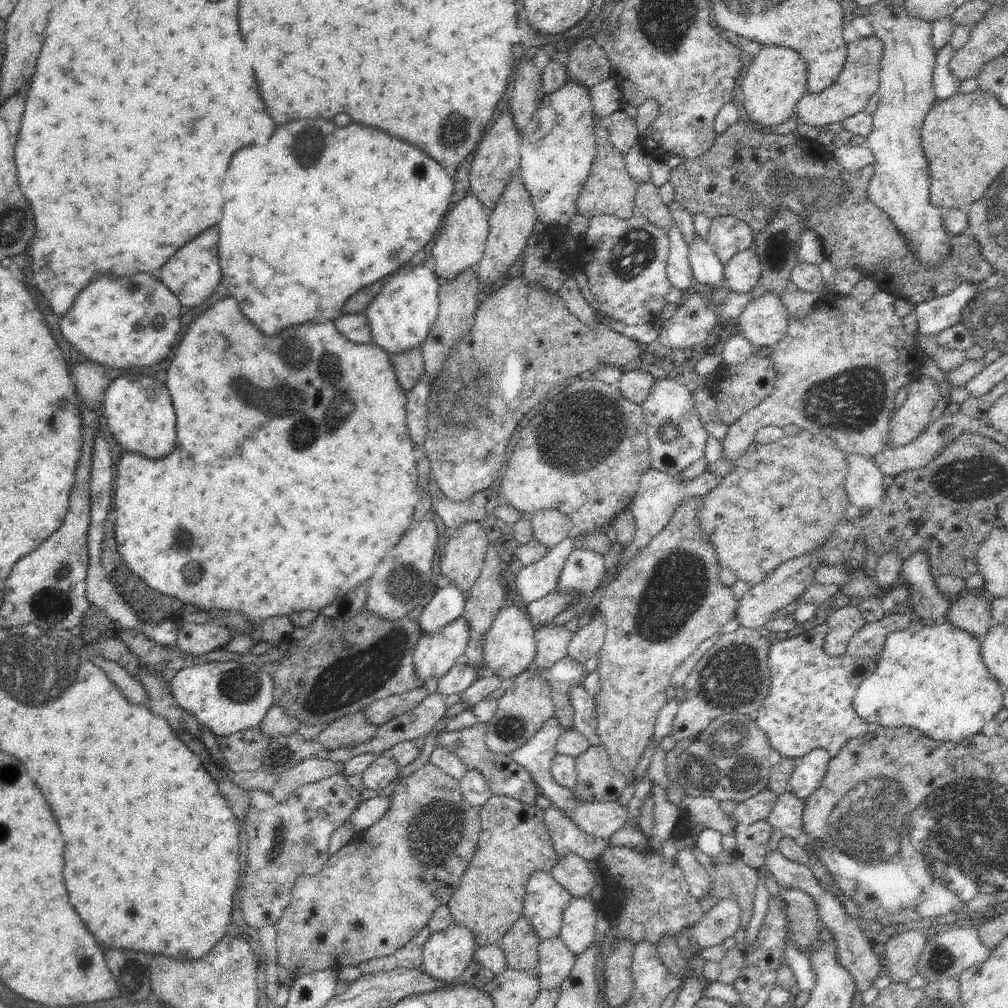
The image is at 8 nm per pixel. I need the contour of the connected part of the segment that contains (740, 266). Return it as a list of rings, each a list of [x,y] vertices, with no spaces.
[[[754,248],[738,251],[725,266],[725,291],[746,294],[761,277],[762,267]]]

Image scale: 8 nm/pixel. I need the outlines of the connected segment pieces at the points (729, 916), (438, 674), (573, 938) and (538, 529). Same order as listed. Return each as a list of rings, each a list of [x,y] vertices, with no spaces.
[[[722,899],[705,911],[693,926],[691,936],[700,949],[721,944],[738,930],[741,913],[740,905],[734,899]]]
[[[460,616],[433,635],[422,635],[413,652],[416,676],[423,682],[439,680],[462,660],[469,641],[467,620]]]
[[[572,897],[563,912],[559,937],[576,957],[586,952],[594,942],[597,911],[598,905],[589,897]]]
[[[561,508],[538,511],[529,520],[533,530],[533,538],[549,549],[573,533],[572,522]]]

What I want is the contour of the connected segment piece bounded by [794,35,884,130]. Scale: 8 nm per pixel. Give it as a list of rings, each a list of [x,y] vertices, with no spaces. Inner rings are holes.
[[[875,35],[848,43],[846,60],[838,78],[822,92],[806,92],[802,95],[798,101],[794,118],[798,120],[799,124],[807,124],[822,130],[825,126],[842,122],[844,119],[864,111],[872,94],[879,90],[883,54],[883,42]]]

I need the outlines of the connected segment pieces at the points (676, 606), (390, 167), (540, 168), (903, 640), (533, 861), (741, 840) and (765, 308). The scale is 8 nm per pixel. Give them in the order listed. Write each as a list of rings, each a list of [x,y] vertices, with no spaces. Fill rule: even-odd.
[[[704,496],[685,500],[675,510],[669,523],[645,547],[634,553],[605,588],[595,611],[603,617],[607,628],[598,654],[601,689],[595,697],[596,734],[606,747],[613,767],[629,777],[655,734],[658,715],[671,695],[669,686],[674,671],[702,642],[735,618],[739,605],[732,589],[720,580],[722,566],[718,553],[701,527],[700,512],[703,506]]]
[[[320,118],[298,120],[292,124],[280,126],[266,146],[260,146],[260,148],[246,146],[240,152],[236,152],[224,176],[224,186],[222,186],[224,214],[218,224],[218,230],[220,230],[218,258],[220,258],[221,270],[219,283],[223,284],[230,296],[238,300],[242,314],[248,320],[252,320],[258,326],[258,330],[266,336],[279,335],[284,328],[298,327],[298,324],[303,325],[306,322],[314,324],[334,322],[344,315],[345,302],[354,296],[354,293],[405,267],[420,250],[426,248],[426,244],[432,240],[436,231],[440,230],[446,214],[451,209],[450,198],[454,194],[454,183],[454,178],[446,173],[444,167],[440,166],[436,160],[432,160],[430,156],[426,156],[422,150],[370,126],[348,124],[338,130],[334,122],[326,122]]]
[[[566,82],[560,90],[543,97],[532,120],[521,132],[521,159],[516,176],[531,196],[537,219],[550,226],[564,227],[576,219],[577,200],[597,155],[593,128],[598,120],[589,92],[585,86]]]
[[[916,619],[903,631],[892,631],[878,656],[878,666],[858,687],[853,700],[858,716],[879,727],[914,727],[931,739],[950,743],[974,738],[1002,710],[1004,690],[983,663],[981,640],[942,621],[926,626]]]
[[[498,795],[490,797],[479,812],[480,840],[470,864],[462,875],[459,887],[447,902],[453,922],[468,927],[475,936],[476,946],[483,947],[497,943],[523,915],[523,902],[528,879],[538,871],[551,872],[559,861],[550,833],[546,828],[545,811],[536,804],[526,805],[524,801]]]
[[[765,819],[759,820],[747,829],[739,829],[735,853],[743,858],[743,862],[752,868],[760,870],[770,852],[768,840],[773,826]]]
[[[765,294],[758,300],[751,300],[739,315],[739,322],[737,324],[738,335],[744,338],[750,344],[751,348],[774,347],[777,342],[782,341],[786,336],[790,317],[787,308],[782,304],[777,294]]]

